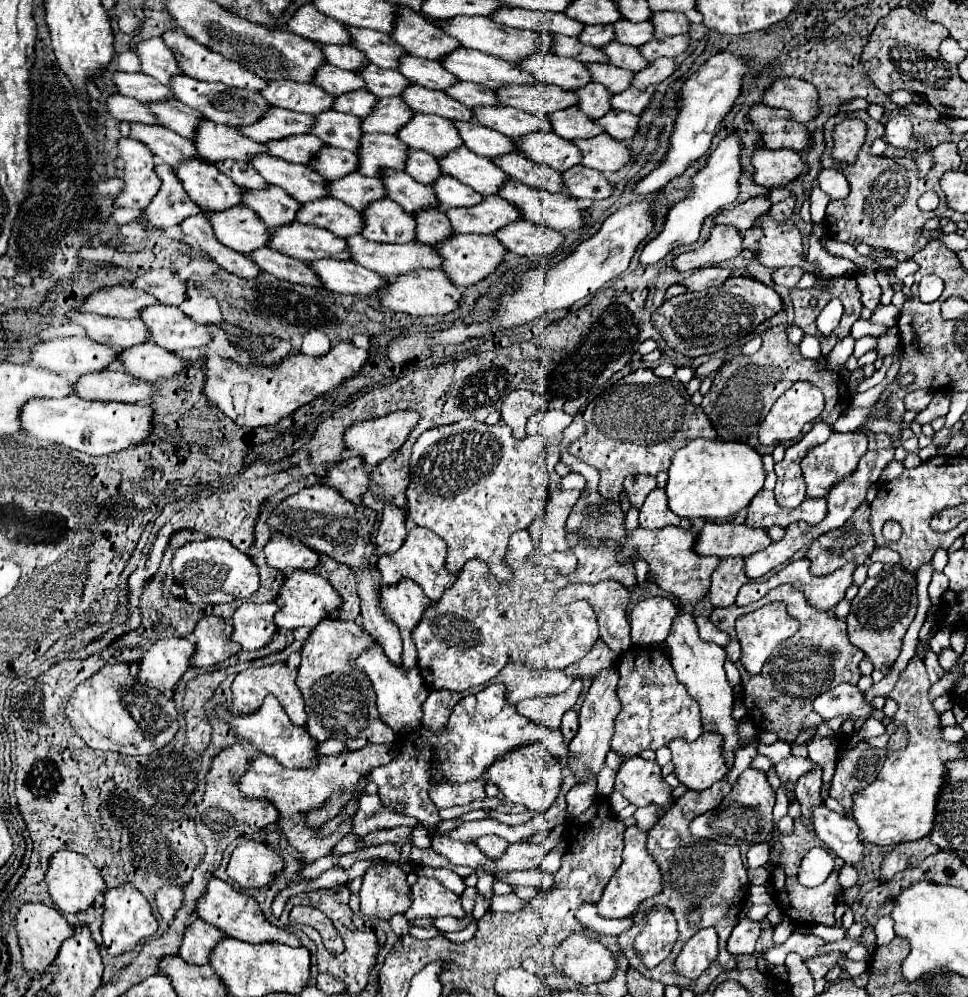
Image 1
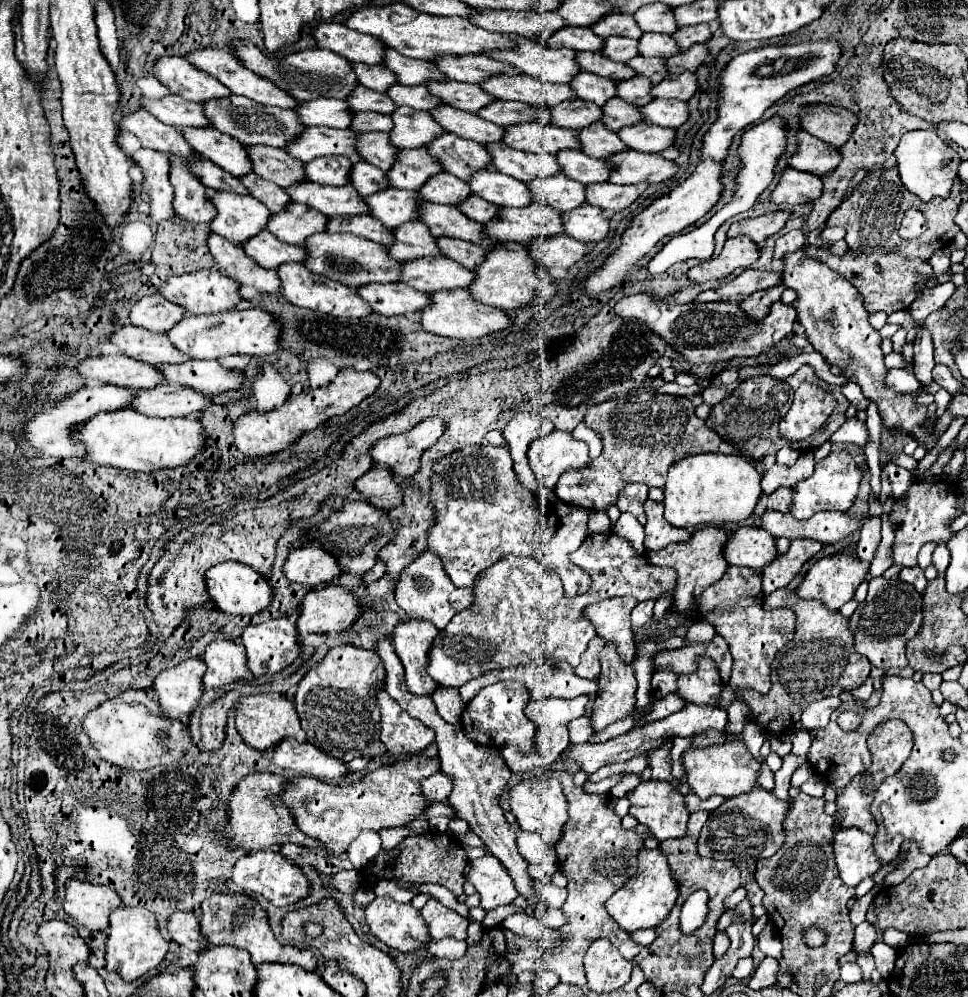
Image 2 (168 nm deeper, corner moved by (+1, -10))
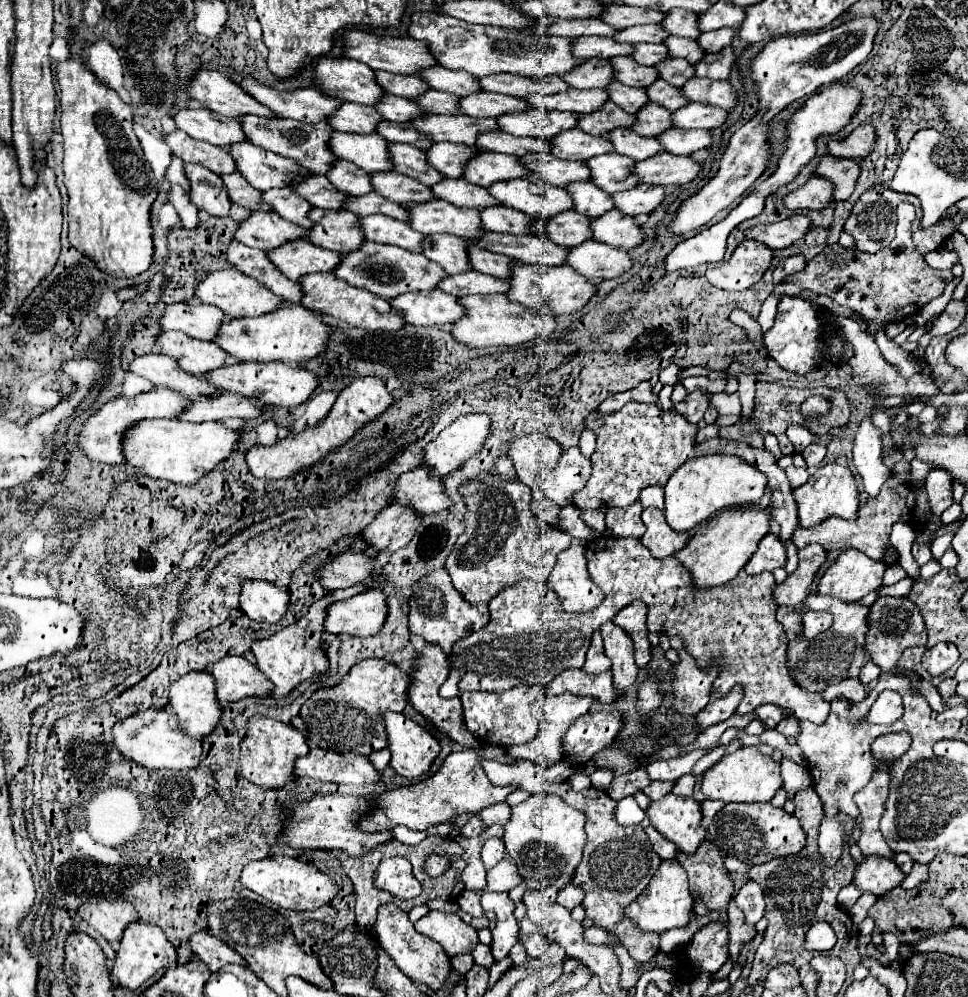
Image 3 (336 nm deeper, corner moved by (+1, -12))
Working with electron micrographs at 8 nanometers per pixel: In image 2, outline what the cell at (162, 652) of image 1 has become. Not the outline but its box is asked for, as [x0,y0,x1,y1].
[152,659,206,723]

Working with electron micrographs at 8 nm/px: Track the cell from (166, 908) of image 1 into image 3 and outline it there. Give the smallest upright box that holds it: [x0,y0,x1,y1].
[188,931,244,973]

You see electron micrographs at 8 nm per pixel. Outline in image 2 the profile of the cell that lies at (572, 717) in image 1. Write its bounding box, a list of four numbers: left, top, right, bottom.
[568,715,594,745]

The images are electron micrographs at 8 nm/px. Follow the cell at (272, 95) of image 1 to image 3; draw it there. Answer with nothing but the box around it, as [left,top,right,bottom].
[326,103,382,133]

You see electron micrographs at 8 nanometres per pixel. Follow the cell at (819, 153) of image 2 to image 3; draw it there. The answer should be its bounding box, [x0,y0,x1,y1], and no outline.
[816,155,860,199]

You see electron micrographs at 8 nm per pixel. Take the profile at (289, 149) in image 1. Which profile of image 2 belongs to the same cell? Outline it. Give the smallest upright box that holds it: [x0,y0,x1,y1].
[306,155,352,185]

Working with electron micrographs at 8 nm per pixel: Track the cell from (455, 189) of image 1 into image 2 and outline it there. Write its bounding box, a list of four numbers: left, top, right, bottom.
[458,195,500,223]

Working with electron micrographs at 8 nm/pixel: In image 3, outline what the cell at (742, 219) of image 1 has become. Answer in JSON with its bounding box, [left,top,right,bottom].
[746,215,812,249]

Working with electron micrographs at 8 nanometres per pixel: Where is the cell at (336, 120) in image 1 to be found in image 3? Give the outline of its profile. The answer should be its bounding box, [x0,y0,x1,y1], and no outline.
[388,143,444,187]

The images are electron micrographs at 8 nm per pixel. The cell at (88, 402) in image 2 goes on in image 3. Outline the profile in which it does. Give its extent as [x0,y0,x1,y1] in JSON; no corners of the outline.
[78,387,186,465]

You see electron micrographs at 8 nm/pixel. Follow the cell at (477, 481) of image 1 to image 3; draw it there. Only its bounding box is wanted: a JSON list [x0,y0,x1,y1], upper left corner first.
[446,475,572,605]

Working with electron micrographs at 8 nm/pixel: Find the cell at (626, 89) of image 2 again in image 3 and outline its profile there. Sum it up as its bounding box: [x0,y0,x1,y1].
[646,79,688,111]

